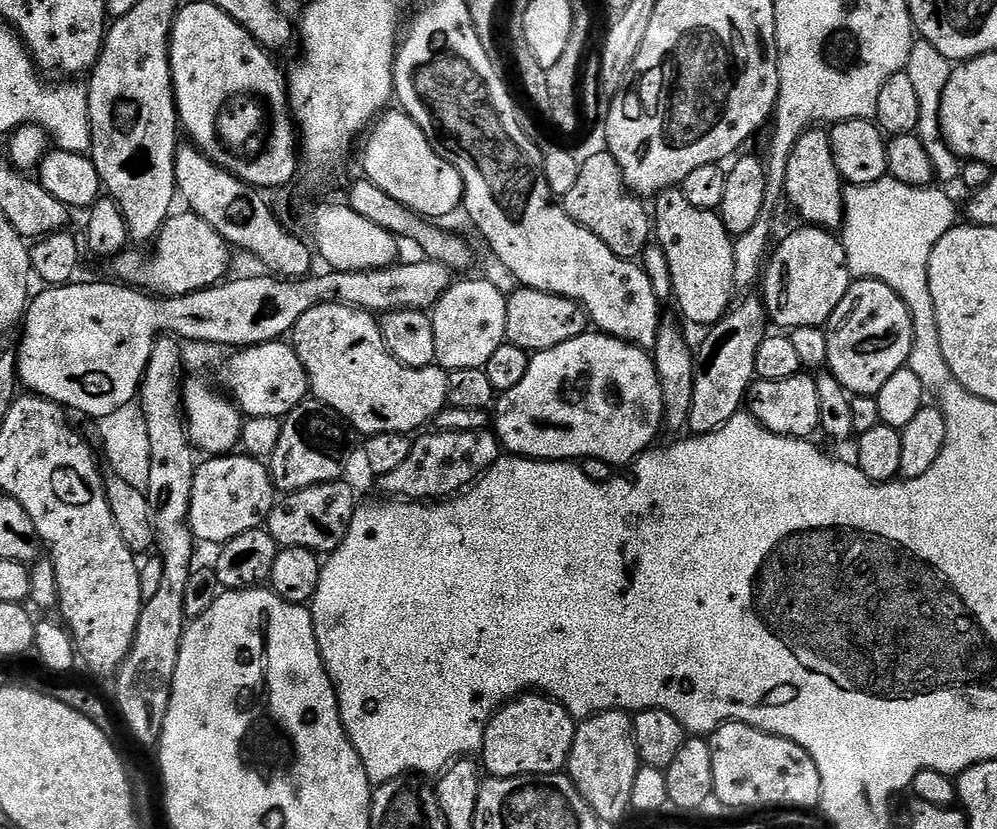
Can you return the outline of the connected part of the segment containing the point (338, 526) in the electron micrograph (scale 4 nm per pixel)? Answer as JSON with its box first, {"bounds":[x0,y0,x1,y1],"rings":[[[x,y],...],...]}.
{"bounds":[266,478,358,554],"rings":[[[341,478],[334,482],[310,486],[306,490],[281,495],[275,501],[266,521],[268,533],[272,535],[276,545],[280,548],[305,548],[317,554],[331,554],[338,546],[342,546],[358,507],[356,492],[346,481],[347,479]]]}

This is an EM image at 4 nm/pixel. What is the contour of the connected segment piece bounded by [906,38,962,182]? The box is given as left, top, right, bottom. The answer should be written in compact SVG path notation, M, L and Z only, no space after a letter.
M920 38L913 43L908 59L907 72L910 74L910 82L918 93L920 114L918 114L918 126L915 135L919 136L922 146L926 146L926 154L930 154L930 162L934 162L936 180L959 181L960 169L962 167L961 157L953 152L952 148L944 140L940 129L940 111L942 110L942 94L946 94L946 82L952 77L953 61L948 60L942 54L942 50L934 50L930 42Z

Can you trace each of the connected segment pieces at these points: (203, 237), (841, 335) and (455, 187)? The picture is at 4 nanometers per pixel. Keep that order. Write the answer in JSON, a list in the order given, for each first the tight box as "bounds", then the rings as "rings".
[{"bounds":[111,210,233,298],"rings":[[[191,210],[183,211],[169,216],[162,226],[151,249],[152,256],[144,260],[143,254],[140,253],[143,251],[125,250],[111,257],[112,272],[116,275],[113,277],[119,283],[147,290],[160,298],[167,298],[200,292],[213,284],[221,283],[229,275],[227,272],[232,264],[233,249],[222,238],[222,234],[218,234],[218,230],[210,226],[210,222],[198,218]]]},{"bounds":[826,279,914,396],"rings":[[[853,279],[846,290],[846,298],[838,302],[834,314],[828,319],[826,331],[827,371],[832,372],[834,378],[838,378],[838,382],[842,382],[842,386],[852,396],[877,396],[882,386],[886,386],[886,381],[907,365],[910,350],[914,346],[914,322],[906,302],[902,302],[902,298],[894,294],[886,282],[877,280]]]},{"bounds":[360,110,464,218],"rings":[[[388,110],[373,123],[366,139],[363,141],[364,153],[360,156],[360,164],[364,167],[363,175],[378,190],[386,190],[394,202],[402,202],[411,212],[417,212],[425,218],[440,218],[436,216],[448,216],[455,208],[459,209],[464,202],[464,179],[462,174],[446,158],[442,158],[434,150],[434,146],[426,138],[426,134],[416,123],[402,110]]]}]

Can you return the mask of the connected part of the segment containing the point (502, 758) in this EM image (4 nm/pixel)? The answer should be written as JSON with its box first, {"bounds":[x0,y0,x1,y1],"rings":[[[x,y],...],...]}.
{"bounds":[482,694,577,776],"rings":[[[525,694],[508,701],[499,712],[493,716],[484,732],[484,747],[482,749],[482,768],[488,776],[545,776],[551,772],[559,772],[568,763],[568,755],[574,746],[574,734],[577,721],[565,710],[558,701],[543,694]]]}

